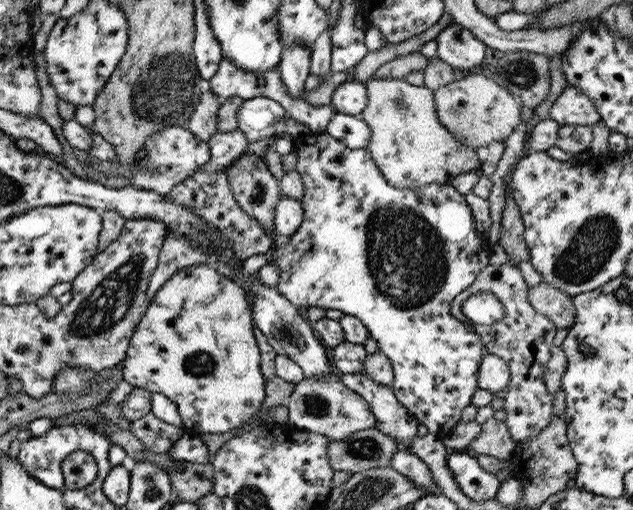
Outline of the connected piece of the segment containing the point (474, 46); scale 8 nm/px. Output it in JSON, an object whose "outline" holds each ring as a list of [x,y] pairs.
{"outline":[[[450,24],[436,35],[437,56],[452,69],[470,71],[482,63],[486,46],[470,31]]]}

